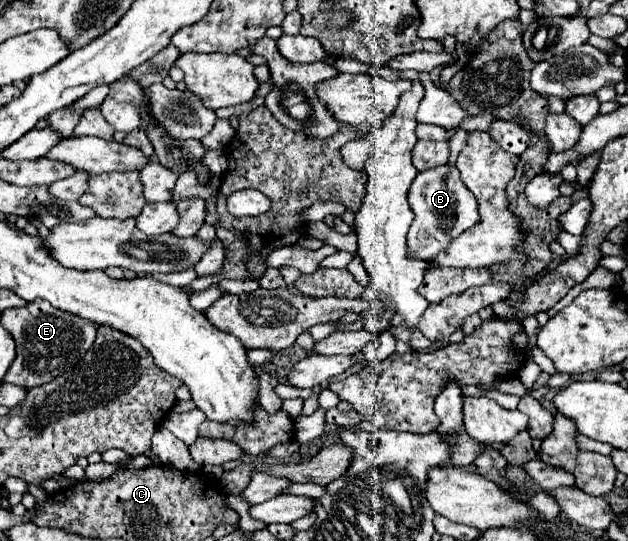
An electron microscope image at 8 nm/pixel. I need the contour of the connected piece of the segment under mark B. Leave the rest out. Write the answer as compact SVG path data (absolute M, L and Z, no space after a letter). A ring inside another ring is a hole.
M438 166L424 172L418 172L416 180L410 186L408 192L410 206L416 214L416 220L410 226L408 232L408 244L410 244L410 256L414 260L428 262L434 254L444 250L454 238L458 238L462 232L470 230L474 224L478 224L478 204L470 190L460 180L460 172L456 166Z

